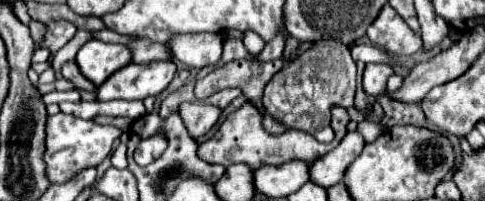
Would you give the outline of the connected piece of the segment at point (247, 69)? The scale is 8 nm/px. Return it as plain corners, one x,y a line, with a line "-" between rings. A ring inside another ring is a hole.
239,60
239,62
229,62
221,68
215,68
203,80
197,80
195,96
199,100
205,100
207,96
211,96
219,90
239,88
247,100
259,102
259,98
263,94
263,86
271,80
271,76
275,72
281,70
281,66
283,66
283,60
271,60
271,62

